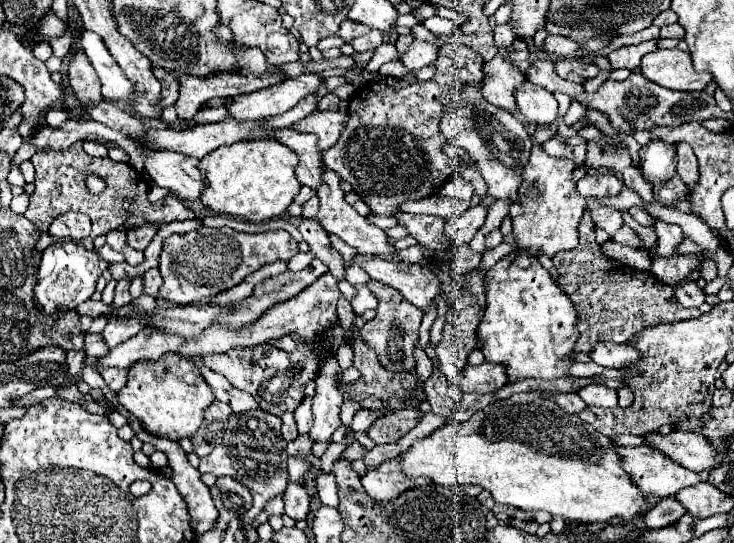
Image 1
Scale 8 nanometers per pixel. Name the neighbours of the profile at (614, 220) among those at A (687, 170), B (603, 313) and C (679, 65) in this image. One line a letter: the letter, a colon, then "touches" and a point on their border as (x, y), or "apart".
A: apart
B: touches (592, 219)
C: apart

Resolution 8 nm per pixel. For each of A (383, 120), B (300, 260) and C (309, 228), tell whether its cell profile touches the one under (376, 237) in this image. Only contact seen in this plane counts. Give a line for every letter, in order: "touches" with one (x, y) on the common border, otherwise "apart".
A: touches (333, 171)
B: apart
C: touches (322, 226)

